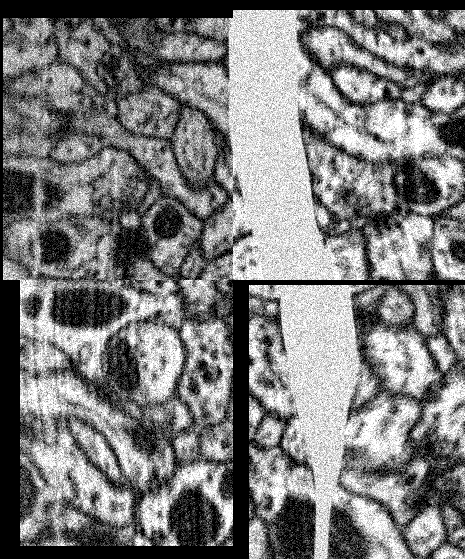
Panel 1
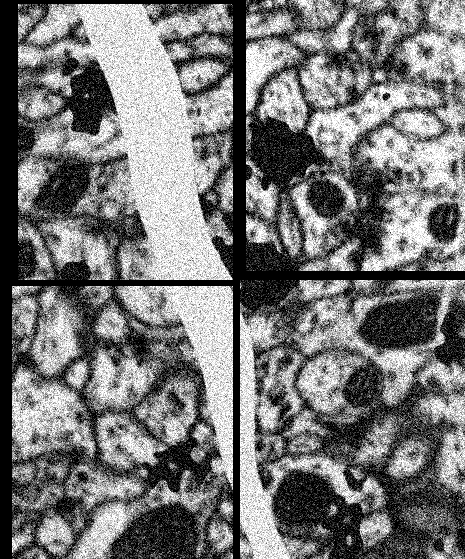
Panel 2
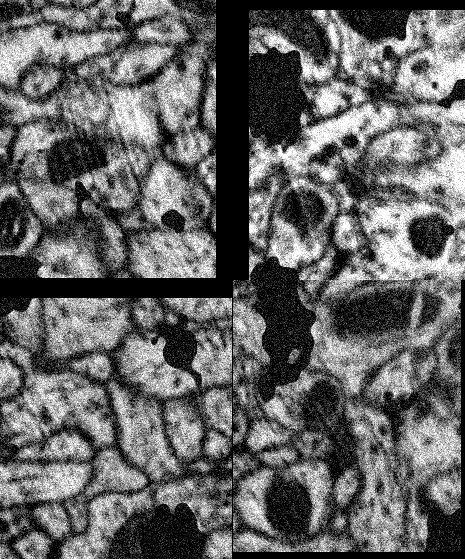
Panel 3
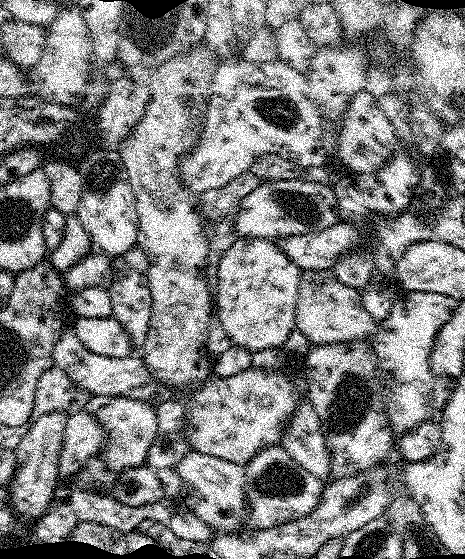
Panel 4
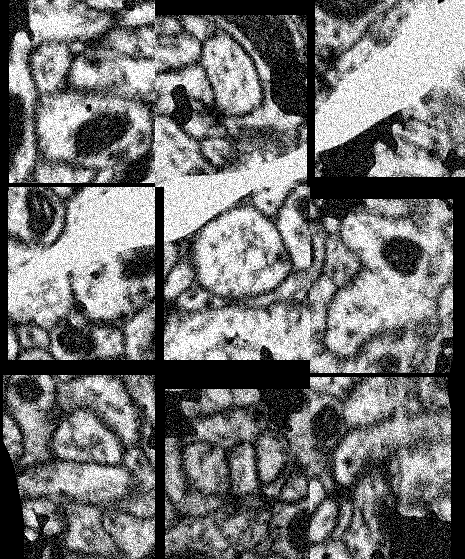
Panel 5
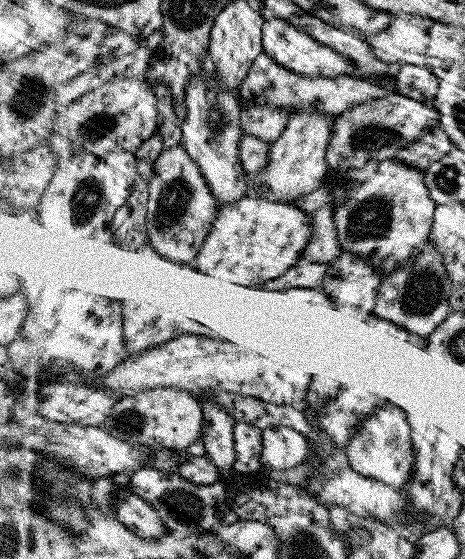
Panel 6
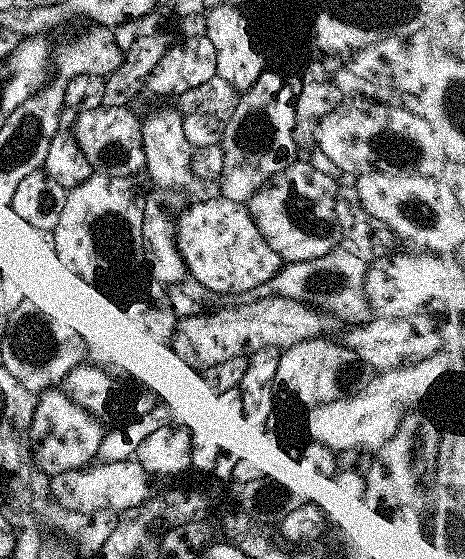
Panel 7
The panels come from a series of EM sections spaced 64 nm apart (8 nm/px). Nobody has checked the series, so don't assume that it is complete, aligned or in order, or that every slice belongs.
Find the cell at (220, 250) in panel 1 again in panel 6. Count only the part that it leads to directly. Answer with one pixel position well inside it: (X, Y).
(296, 169)

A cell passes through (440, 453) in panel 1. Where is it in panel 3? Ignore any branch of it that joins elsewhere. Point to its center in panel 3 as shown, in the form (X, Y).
(56, 400)

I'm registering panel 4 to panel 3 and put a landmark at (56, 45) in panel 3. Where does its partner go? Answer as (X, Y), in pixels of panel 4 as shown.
(462, 431)

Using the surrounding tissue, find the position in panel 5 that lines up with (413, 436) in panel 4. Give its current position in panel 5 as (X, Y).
(54, 71)

